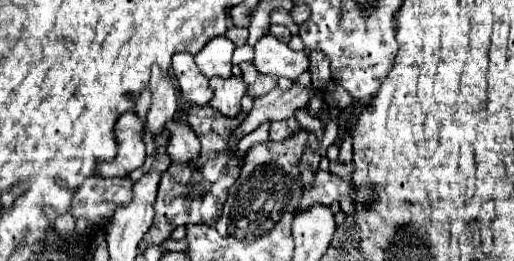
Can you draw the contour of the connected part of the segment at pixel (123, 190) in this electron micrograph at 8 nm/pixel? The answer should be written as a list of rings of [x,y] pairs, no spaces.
[[[93,176],[77,188],[70,213],[75,218],[87,218],[91,226],[109,220],[119,206],[127,206],[133,198],[133,180],[129,178],[99,178]]]

